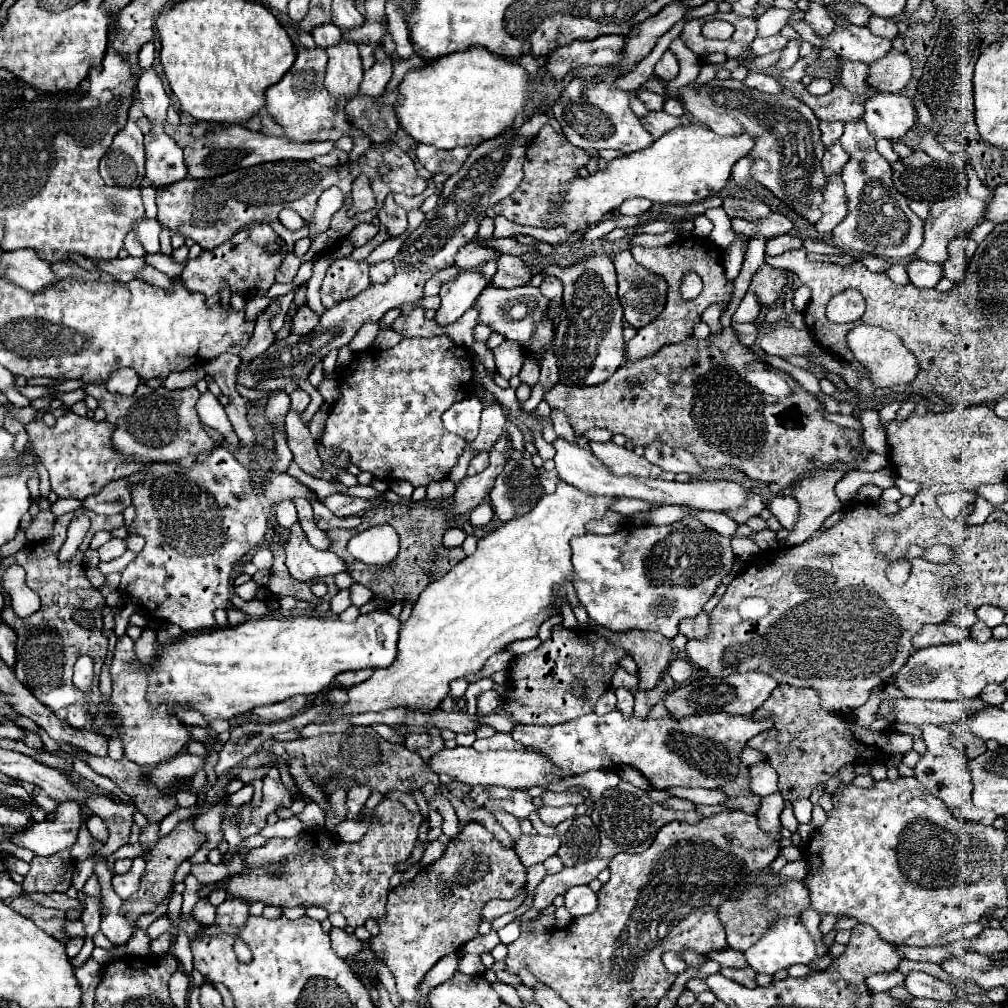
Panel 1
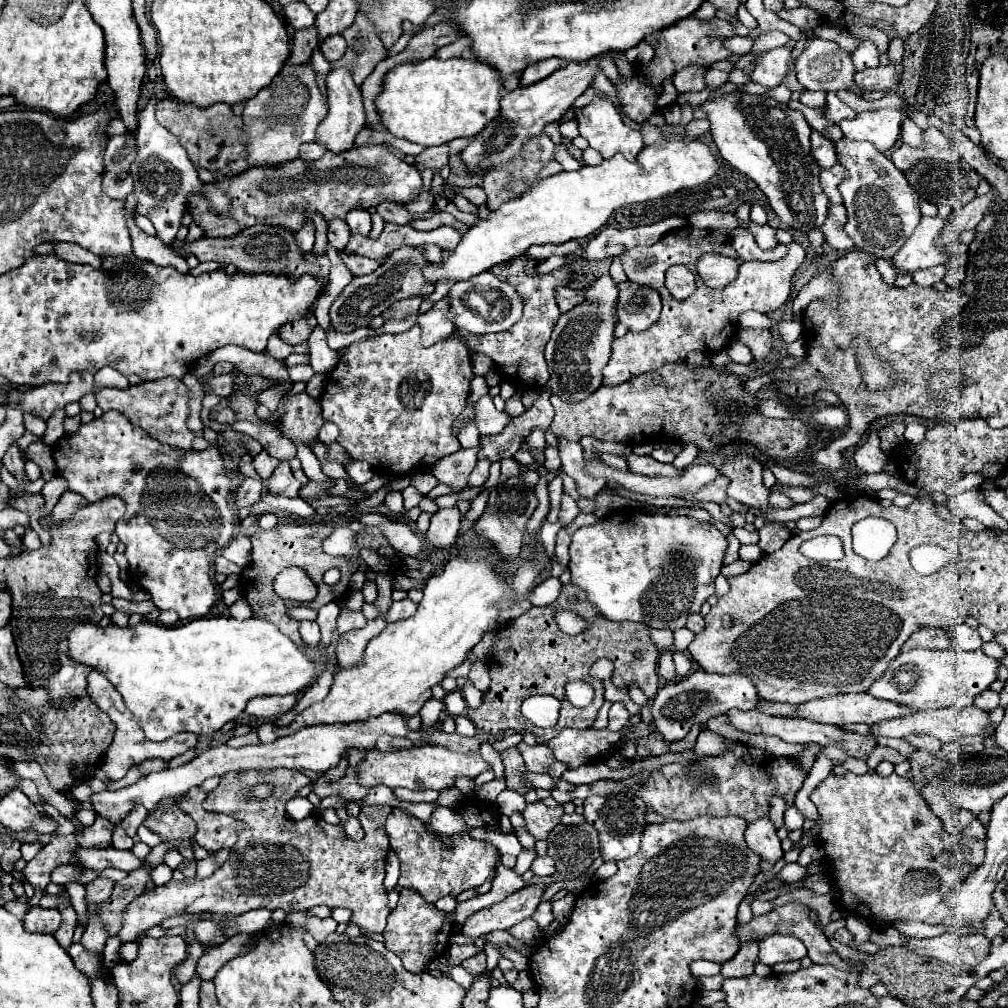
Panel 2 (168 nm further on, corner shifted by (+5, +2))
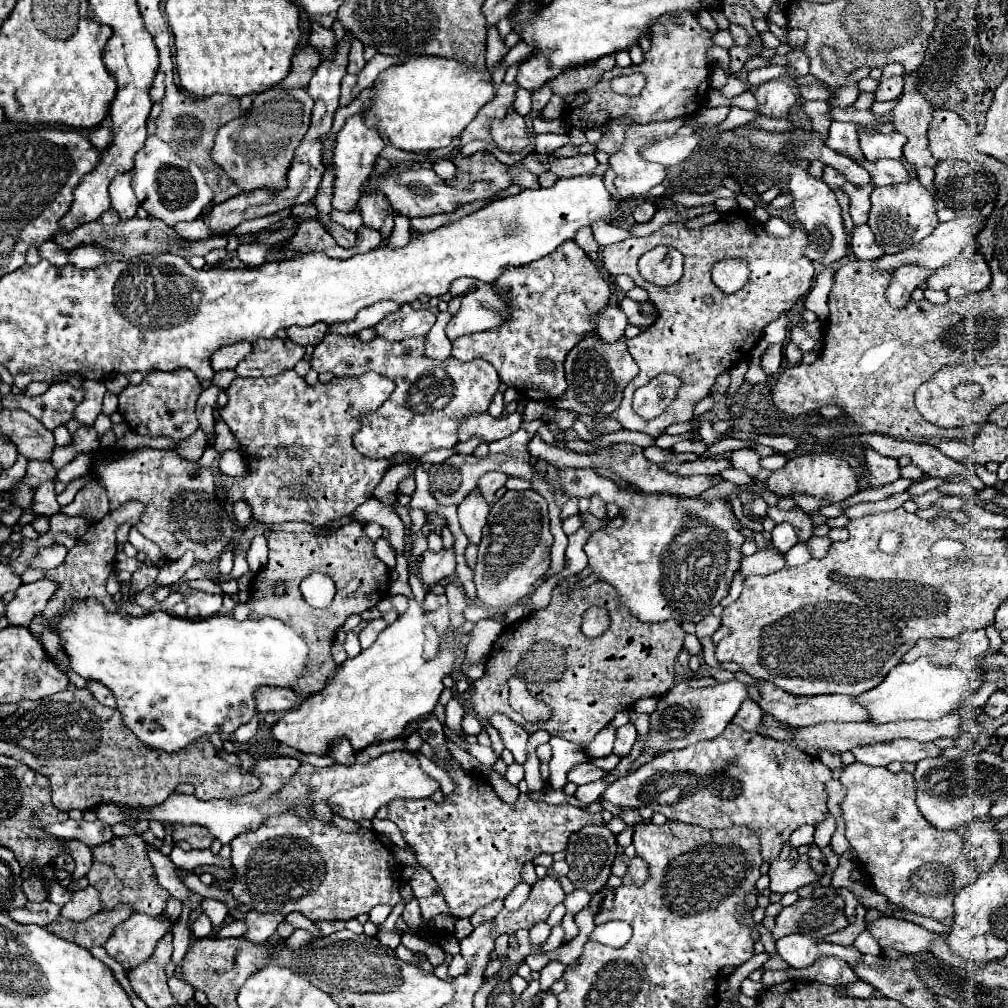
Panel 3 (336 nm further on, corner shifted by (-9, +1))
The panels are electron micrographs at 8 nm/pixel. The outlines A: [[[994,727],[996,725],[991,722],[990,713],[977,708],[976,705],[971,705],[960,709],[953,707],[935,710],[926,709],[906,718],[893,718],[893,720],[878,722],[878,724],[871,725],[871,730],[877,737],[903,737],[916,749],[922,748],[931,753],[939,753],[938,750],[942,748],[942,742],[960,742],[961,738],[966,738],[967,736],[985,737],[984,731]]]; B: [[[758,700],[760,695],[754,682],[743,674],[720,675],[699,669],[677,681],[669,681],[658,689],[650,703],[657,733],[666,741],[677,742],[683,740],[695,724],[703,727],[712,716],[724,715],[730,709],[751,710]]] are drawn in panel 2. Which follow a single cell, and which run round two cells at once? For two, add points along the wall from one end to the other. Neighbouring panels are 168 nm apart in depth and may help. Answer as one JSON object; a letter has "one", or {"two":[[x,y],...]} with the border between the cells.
{"A":{"two":[[902,736],[909,733],[925,733],[936,737],[941,742]]},"B":"one"}

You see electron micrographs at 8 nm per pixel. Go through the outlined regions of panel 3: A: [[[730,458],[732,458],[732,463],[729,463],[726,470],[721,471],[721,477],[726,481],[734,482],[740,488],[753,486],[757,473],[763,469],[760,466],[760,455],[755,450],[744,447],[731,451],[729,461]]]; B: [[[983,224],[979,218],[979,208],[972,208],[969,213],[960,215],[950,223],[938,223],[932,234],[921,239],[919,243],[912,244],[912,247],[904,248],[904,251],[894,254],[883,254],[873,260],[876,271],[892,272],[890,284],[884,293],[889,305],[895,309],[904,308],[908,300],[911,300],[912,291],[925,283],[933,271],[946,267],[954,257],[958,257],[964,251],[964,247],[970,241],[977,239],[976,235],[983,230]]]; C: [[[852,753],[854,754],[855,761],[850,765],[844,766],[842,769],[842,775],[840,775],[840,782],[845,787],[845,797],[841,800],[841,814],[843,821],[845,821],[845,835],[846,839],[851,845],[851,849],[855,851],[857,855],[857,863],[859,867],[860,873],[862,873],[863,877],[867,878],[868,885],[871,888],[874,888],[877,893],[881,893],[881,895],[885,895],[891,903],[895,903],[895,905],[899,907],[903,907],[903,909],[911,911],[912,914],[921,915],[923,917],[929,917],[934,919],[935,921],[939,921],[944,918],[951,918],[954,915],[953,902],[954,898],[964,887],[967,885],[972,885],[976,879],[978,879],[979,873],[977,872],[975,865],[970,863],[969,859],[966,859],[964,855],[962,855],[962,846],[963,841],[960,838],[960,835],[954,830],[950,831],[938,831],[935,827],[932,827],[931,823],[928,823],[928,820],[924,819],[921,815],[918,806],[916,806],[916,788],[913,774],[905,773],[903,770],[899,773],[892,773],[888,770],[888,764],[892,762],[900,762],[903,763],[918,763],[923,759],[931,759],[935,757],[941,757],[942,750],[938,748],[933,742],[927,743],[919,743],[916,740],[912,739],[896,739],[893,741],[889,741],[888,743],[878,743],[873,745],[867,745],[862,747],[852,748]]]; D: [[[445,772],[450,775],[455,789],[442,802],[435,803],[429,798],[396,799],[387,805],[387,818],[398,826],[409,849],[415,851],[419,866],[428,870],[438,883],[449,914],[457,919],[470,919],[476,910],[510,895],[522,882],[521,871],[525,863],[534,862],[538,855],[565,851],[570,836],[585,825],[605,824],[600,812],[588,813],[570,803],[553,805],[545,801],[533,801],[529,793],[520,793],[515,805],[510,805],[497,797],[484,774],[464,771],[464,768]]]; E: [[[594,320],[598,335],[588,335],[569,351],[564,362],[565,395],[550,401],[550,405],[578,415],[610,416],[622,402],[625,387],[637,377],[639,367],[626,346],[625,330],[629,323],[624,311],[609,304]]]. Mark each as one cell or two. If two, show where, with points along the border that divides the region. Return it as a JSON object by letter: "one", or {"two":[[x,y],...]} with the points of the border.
{"A":{"two":[[728,466],[742,468],[753,481]]},"B":{"two":[[932,271],[928,268],[909,263],[901,264],[892,272]]},"C":{"two":[[856,761],[871,764],[886,767]]},"D":"one","E":{"two":[[597,335],[607,341],[618,340],[621,337],[624,338]]}}

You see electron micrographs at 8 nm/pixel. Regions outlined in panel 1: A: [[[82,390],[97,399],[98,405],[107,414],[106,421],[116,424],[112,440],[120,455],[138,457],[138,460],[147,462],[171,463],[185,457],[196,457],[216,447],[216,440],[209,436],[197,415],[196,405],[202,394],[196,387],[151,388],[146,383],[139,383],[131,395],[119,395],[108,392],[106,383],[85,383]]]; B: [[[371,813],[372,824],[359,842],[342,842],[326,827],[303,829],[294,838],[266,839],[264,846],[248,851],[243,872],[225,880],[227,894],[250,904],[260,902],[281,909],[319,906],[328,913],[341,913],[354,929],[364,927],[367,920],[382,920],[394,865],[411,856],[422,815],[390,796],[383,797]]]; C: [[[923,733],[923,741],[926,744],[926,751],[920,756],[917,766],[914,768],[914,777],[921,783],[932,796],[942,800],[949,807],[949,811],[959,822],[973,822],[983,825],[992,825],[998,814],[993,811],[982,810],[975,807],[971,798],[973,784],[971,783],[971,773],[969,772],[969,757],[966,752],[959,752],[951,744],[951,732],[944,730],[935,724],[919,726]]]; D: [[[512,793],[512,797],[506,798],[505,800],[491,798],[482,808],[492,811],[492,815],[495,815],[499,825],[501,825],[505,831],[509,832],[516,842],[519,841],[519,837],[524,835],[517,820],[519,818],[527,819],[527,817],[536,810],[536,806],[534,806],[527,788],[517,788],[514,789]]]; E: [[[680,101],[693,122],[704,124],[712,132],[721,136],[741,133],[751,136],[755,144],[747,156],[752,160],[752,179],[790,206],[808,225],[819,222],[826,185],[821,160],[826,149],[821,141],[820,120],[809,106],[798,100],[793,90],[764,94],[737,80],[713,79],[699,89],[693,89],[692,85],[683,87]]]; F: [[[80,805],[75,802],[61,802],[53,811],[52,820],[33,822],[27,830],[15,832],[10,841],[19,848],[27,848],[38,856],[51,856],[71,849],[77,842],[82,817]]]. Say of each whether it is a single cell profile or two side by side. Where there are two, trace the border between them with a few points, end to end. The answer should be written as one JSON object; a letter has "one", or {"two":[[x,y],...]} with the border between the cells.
{"A":"one","B":"one","C":"one","D":{"two":[[491,810],[506,810],[518,818]]},"E":"one","F":"one"}

